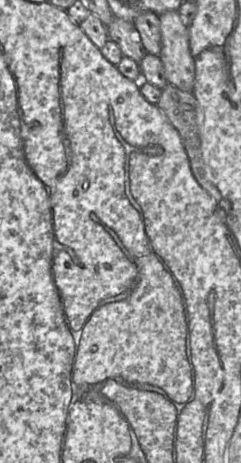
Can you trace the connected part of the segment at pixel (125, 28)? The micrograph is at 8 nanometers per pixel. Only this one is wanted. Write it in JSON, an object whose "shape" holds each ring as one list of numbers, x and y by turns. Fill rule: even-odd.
{"shape":[[114,17,106,28,109,39,120,47,123,56,140,63,146,55,146,51,141,43,140,34,133,23]]}

